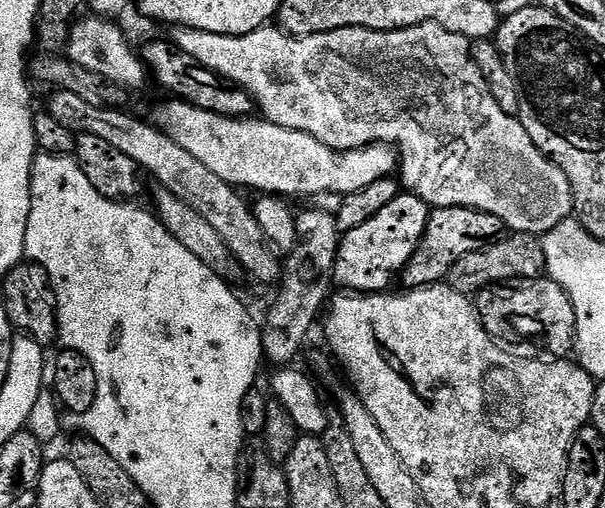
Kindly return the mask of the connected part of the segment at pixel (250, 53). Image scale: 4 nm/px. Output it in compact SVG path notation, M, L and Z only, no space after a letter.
M432 22L409 27L408 29L390 29L377 31L376 29L338 29L328 33L318 33L308 37L288 37L278 27L264 27L253 31L249 35L213 35L213 31L197 31L182 27L174 30L173 40L181 51L193 55L193 59L200 61L209 71L217 71L225 79L237 83L247 92L257 106L258 112L264 118L281 127L289 127L293 131L305 131L313 135L313 139L321 139L325 147L333 147L341 151L360 149L366 145L393 145L399 154L398 180L406 192L420 197L429 207L469 207L477 211L485 211L497 215L512 233L534 233L546 235L553 227L568 220L572 216L575 200L571 194L571 184L561 171L561 167L549 160L529 139L529 131L519 121L518 116L512 115L504 106L499 104L499 98L492 93L490 85L477 69L477 63L471 58L471 41L461 35L453 34L444 27Z

